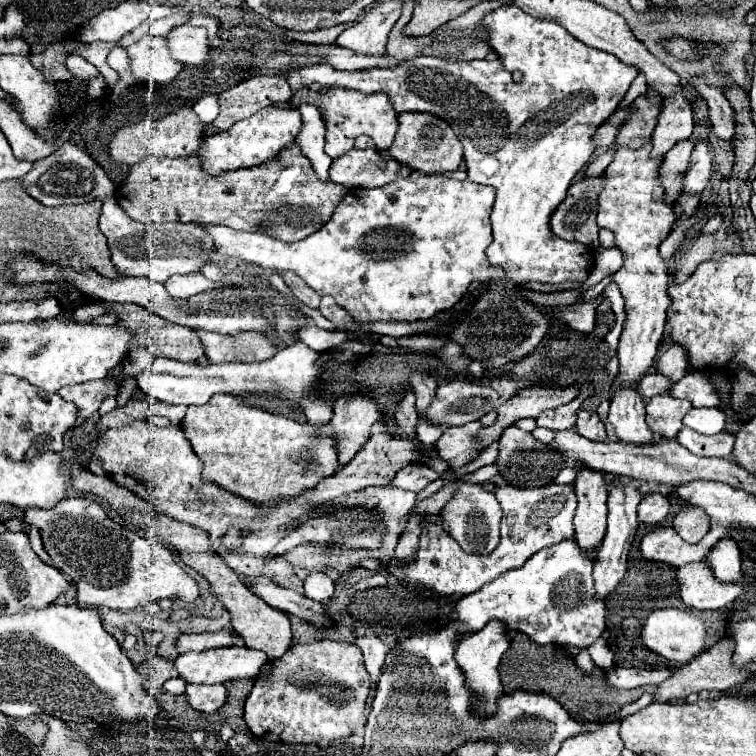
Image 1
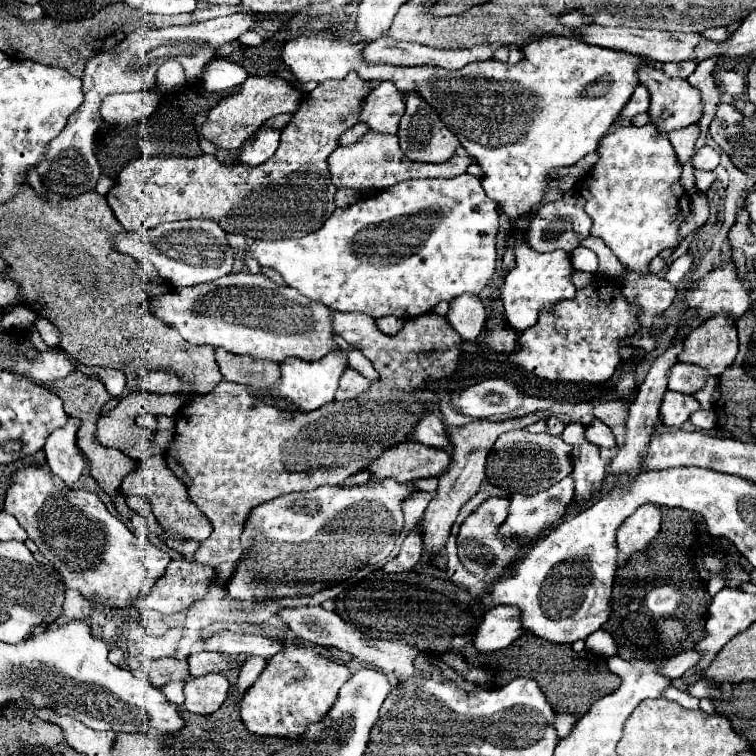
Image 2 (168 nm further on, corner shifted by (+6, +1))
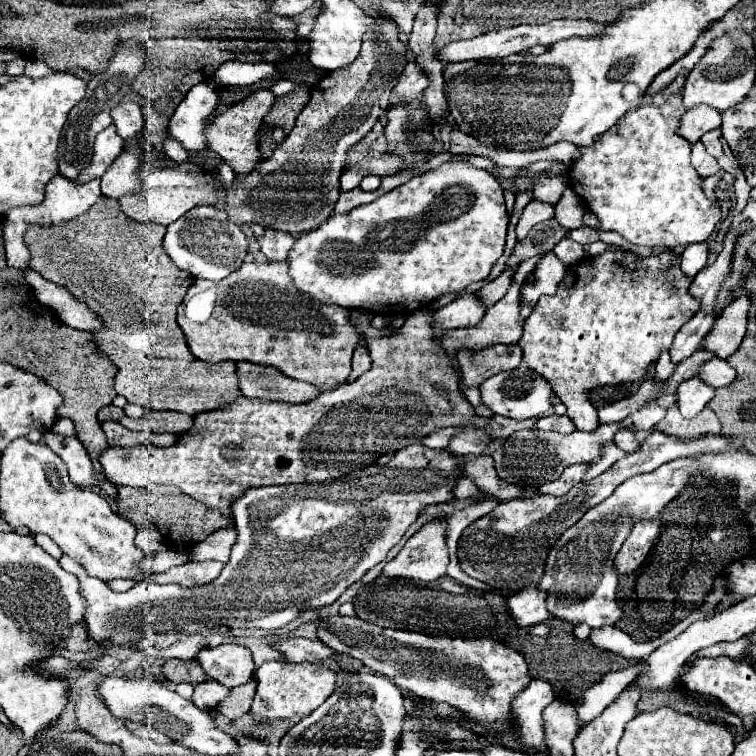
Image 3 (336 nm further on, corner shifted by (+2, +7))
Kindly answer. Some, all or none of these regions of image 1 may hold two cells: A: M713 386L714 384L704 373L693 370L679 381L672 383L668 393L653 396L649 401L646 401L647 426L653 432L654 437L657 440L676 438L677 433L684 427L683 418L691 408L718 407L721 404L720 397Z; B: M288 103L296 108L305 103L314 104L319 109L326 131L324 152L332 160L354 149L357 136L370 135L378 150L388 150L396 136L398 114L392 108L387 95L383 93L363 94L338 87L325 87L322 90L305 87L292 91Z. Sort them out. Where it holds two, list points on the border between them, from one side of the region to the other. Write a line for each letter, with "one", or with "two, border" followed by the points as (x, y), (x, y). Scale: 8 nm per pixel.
A: two, border (667, 394), (678, 398), (685, 398), (692, 407)
B: one

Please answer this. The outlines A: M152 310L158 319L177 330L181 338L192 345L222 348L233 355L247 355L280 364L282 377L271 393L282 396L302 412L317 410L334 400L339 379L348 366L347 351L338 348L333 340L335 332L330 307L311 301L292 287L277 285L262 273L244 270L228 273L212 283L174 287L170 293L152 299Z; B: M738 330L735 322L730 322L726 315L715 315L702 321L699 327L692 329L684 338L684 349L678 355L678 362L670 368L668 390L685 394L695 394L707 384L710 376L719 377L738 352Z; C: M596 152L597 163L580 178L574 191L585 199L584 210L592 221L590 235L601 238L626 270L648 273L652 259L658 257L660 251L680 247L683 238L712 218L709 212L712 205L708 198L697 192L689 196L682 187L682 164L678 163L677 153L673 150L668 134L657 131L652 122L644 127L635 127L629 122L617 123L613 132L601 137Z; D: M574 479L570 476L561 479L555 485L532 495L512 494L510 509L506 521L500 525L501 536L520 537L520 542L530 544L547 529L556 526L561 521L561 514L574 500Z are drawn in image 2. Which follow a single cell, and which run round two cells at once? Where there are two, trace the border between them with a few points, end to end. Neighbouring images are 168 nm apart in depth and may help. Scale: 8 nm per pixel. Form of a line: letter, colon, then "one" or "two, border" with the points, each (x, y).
A: two, border (337, 348), (331, 349), (317, 360), (290, 357), (279, 363)
B: two, border (678, 362), (689, 362), (701, 366), (710, 375)
C: two, border (690, 196), (688, 214), (678, 227), (678, 234), (682, 238)
D: one

